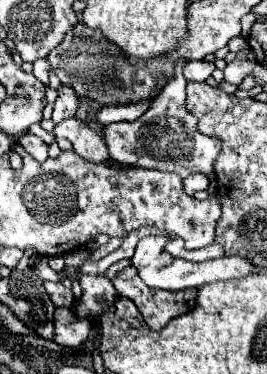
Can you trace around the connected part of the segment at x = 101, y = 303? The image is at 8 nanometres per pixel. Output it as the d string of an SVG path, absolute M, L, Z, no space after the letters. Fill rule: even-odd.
M81 274L81 288L83 294L75 302L73 310L79 318L99 318L117 298L117 292L105 276L89 276Z

